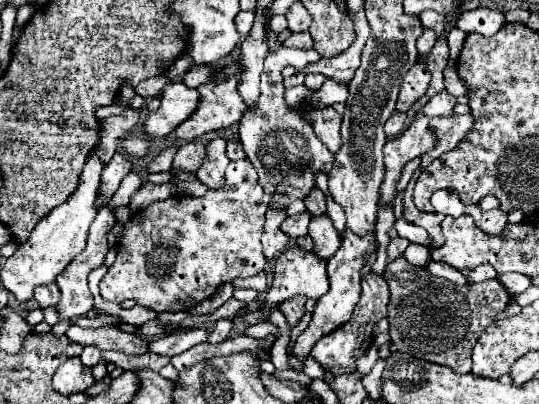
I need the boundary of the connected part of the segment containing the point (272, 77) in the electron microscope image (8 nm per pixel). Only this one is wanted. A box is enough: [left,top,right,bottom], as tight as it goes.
[239,47,335,201]

